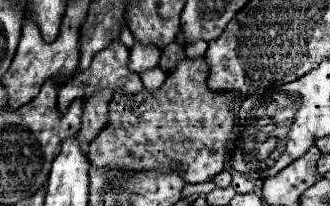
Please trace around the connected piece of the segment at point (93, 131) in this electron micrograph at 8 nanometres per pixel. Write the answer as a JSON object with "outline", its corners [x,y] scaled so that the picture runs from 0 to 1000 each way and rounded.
{"outline":[[[309,437],[285,456],[273,485],[255,505],[255,553],[248,553],[248,621],[236,641],[236,689],[255,738],[267,738],[267,709],[285,660],[327,602],[327,495],[339,476],[339,437]]]}

